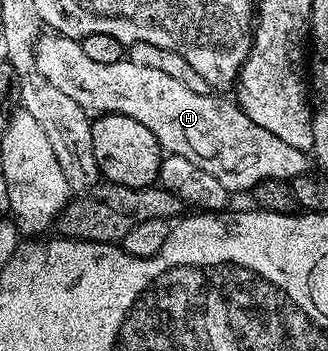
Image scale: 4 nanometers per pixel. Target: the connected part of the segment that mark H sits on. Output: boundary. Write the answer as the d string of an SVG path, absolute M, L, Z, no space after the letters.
M44 32L36 40L36 63L42 76L66 92L66 96L78 100L83 110L89 112L103 112L106 114L125 114L138 124L146 124L150 132L158 140L161 151L168 154L186 156L186 160L198 164L210 176L215 176L229 192L236 190L251 191L253 186L258 185L262 180L271 178L282 178L291 180L309 173L309 155L303 150L293 148L286 144L286 140L278 140L274 132L266 132L259 124L254 124L246 112L242 112L235 101L224 98L212 98L211 93L203 94L194 92L194 88L186 88L182 80L174 80L174 76L166 76L166 72L158 72L158 68L146 68L142 64L134 64L130 61L122 61L118 64L97 64L89 60L86 52L82 52L79 41L74 38L65 38L59 32Z

